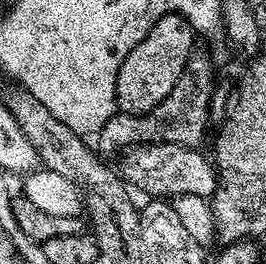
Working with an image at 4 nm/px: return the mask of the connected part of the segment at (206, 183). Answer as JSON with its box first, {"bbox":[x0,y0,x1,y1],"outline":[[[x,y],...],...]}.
{"bbox":[120,144,218,198],"outline":[[[135,144],[121,153],[120,175],[131,189],[139,188],[150,198],[173,198],[180,194],[210,198],[218,186],[216,169],[198,151],[197,147],[186,148],[182,144]]]}

